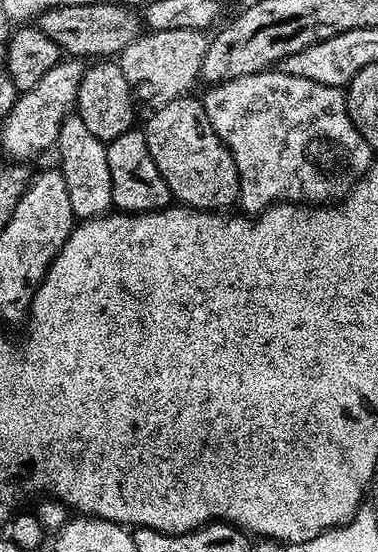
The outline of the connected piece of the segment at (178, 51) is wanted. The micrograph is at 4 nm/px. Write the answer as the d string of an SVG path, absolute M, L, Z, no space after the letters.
M197 28L148 31L125 46L125 50L117 57L117 63L121 74L125 74L129 86L137 93L140 101L143 99L150 106L168 104L179 96L188 95L195 79L200 79L208 43L208 37Z

